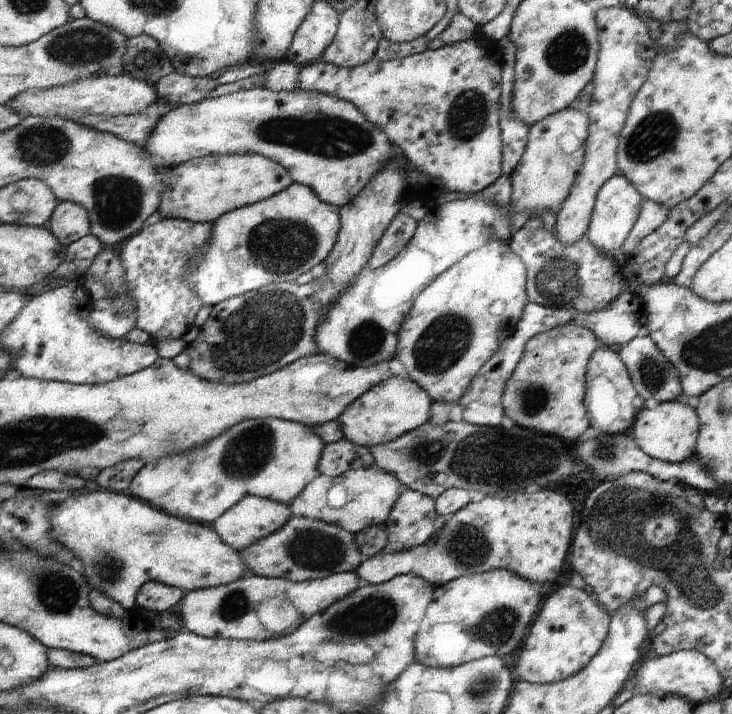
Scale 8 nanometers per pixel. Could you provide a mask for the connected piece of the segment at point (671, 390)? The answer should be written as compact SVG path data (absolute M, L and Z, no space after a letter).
M646 335L645 337L636 337L627 344L619 352L624 366L628 369L630 378L632 379L634 388L642 398L654 398L656 402L672 402L682 396L682 384L680 384L679 374L675 366L664 356L664 353L652 342L652 339Z

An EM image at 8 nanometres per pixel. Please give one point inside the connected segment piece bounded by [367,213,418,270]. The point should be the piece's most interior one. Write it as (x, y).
(402, 228)

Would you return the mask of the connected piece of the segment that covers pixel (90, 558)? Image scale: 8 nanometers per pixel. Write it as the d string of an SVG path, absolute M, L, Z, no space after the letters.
M107 490L88 494L73 493L73 496L62 500L60 504L54 504L52 510L54 510L54 526L50 532L54 534L54 542L62 542L62 546L74 554L74 559L77 561L75 565L91 589L113 598L127 611L136 608L136 594L140 586L146 582L161 582L187 593L230 584L248 575L238 551L222 542L211 525L170 516L127 493Z

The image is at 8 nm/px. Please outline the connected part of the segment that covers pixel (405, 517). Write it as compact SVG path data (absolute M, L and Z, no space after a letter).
M402 486L385 522L388 538L382 553L402 552L428 542L438 530L439 517L433 498Z

